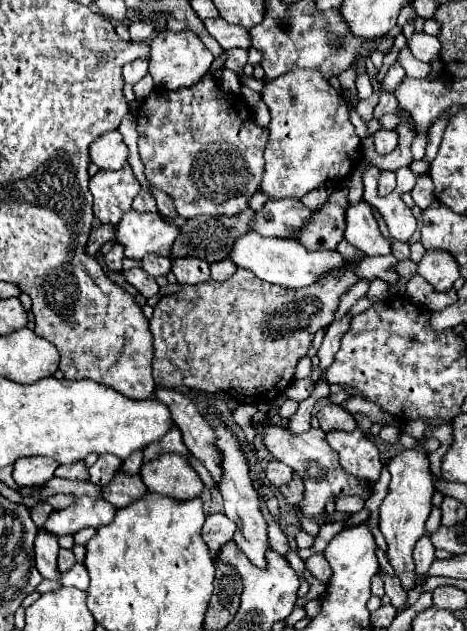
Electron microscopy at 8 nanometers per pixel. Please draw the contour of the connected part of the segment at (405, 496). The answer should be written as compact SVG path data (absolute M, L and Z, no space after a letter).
M423 447L405 449L397 453L393 459L389 459L387 469L391 473L391 485L389 485L389 495L383 499L379 507L379 527L387 541L389 563L395 567L397 577L409 591L415 583L413 547L417 539L425 535L425 521L431 513L431 497L433 497L435 485L433 485L433 477L429 471L427 451Z

